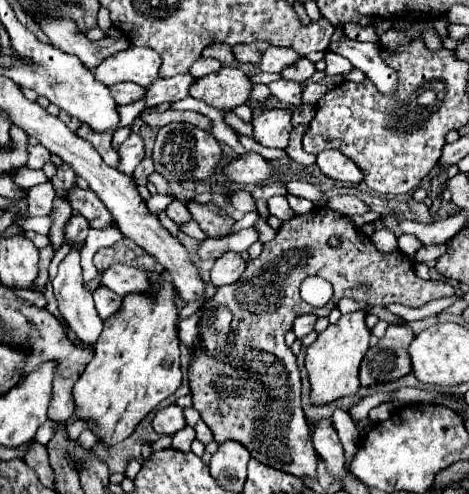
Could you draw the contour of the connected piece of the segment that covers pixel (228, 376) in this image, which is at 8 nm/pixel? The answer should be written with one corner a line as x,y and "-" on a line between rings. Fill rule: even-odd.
329,206
313,208
313,212
305,218
293,216
287,222
281,222
275,238
271,242
263,244
263,252
259,258
251,260
239,278
239,282
217,288
217,294
209,298
205,308
219,308
225,306
231,314
231,344
227,344
227,352
219,352
219,356
211,356
207,348
203,348
201,342
193,348
193,358
189,362
189,388
193,396
193,408
201,414
201,420
209,426
215,440
219,444
227,440
241,442
251,458
259,460
261,464
267,464
271,468
277,468
287,474
295,476
313,476
317,468
317,452
311,444
309,426
305,422
303,410
301,410
301,378
295,364
295,356
285,344
285,332
291,330
293,320
301,314
315,314
315,316
329,316
329,312
337,306
341,298
351,298
365,304
403,304
411,308
419,308
435,298
453,296
453,288
447,282
439,280
421,280
415,276
415,271
409,257
400,251
381,254
369,236
365,236
361,230
357,230
347,216
343,216
337,210
331,210
-
337,236
341,238
339,248
329,246
329,238
-
307,276
321,276
333,284
333,298
323,308
313,308
299,296
299,284

